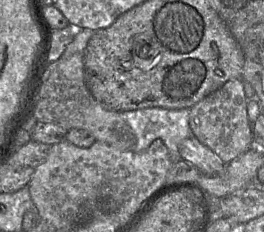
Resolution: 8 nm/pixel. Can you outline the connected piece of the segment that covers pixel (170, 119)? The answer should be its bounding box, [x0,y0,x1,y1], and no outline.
[121,108,194,162]

